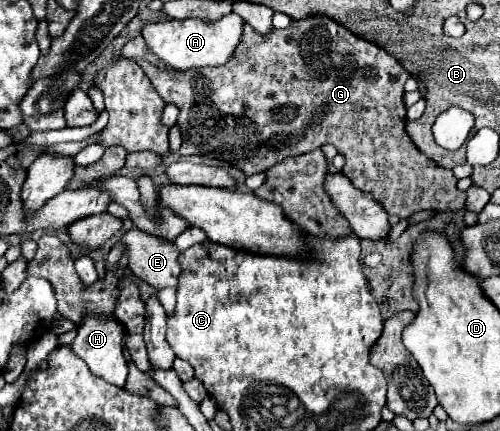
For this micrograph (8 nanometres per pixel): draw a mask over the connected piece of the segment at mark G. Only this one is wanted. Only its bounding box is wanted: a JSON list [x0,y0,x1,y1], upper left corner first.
[121,16,465,218]

